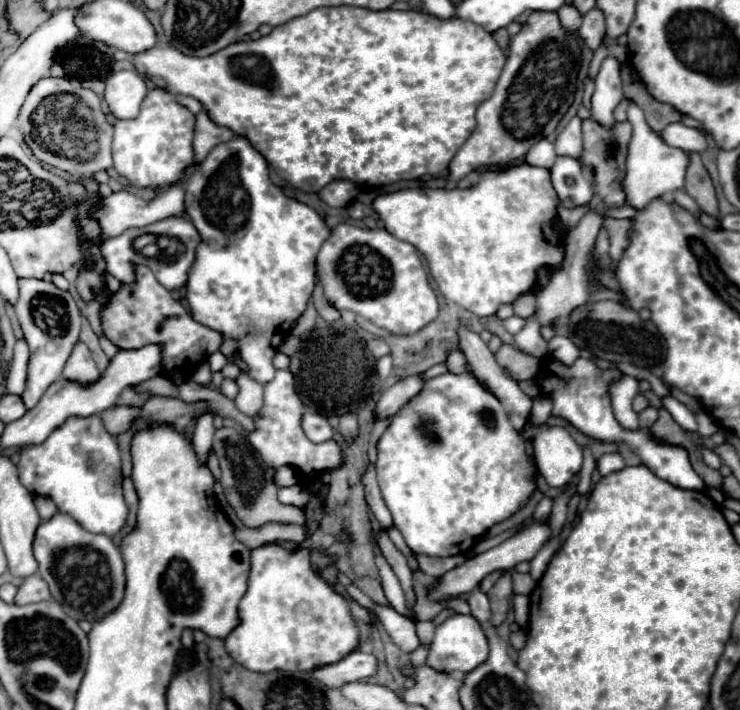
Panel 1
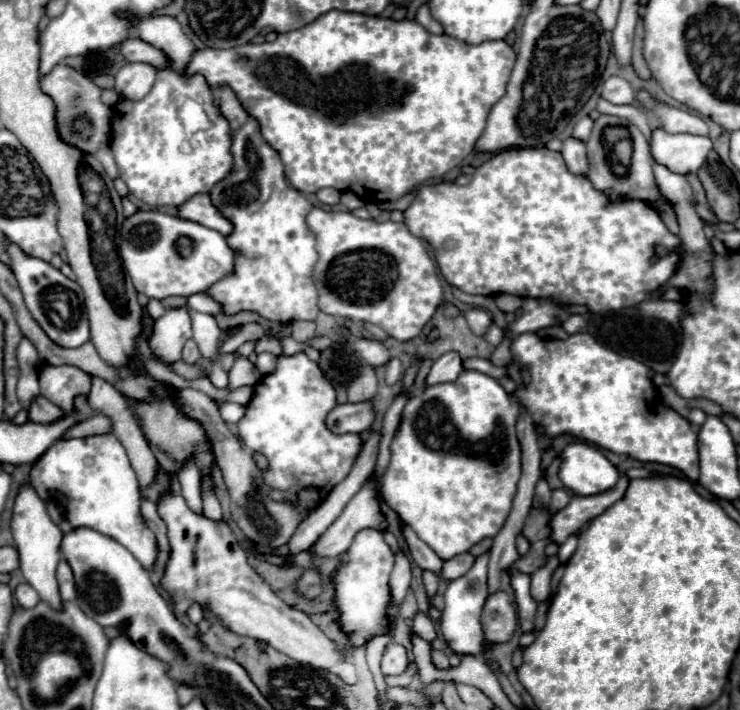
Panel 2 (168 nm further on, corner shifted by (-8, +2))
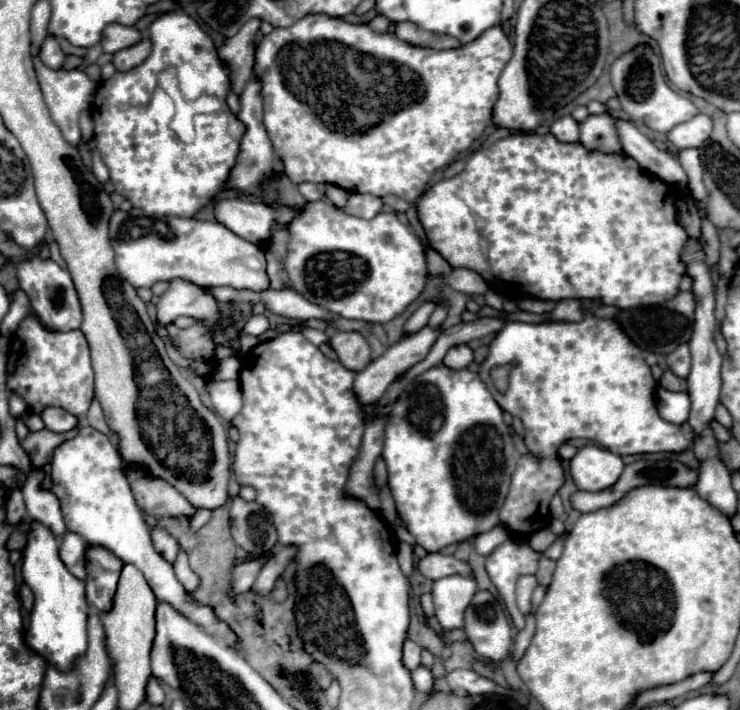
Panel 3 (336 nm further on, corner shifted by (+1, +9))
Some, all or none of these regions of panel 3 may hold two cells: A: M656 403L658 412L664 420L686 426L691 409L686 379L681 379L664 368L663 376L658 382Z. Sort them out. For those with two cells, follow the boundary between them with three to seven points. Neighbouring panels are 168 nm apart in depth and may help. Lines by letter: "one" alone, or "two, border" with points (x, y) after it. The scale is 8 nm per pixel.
A: two, border (658, 387), (669, 391), (686, 391)

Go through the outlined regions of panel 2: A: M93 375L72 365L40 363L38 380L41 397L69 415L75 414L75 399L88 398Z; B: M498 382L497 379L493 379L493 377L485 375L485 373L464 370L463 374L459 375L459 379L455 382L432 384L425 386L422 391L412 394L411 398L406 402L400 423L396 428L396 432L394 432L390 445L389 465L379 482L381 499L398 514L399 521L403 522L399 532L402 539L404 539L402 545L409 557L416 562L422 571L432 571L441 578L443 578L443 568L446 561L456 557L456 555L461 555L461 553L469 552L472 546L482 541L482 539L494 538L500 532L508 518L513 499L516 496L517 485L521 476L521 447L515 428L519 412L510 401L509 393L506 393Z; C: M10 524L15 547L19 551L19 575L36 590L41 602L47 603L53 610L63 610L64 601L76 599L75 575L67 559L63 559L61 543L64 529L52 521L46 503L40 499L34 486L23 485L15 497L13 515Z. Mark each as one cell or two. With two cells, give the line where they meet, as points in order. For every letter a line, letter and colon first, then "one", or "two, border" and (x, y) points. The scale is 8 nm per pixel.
A: one
B: two, border (403, 524), (407, 524), (445, 561)
C: two, border (62, 557), (56, 567), (56, 579), (59, 595), (64, 600)

